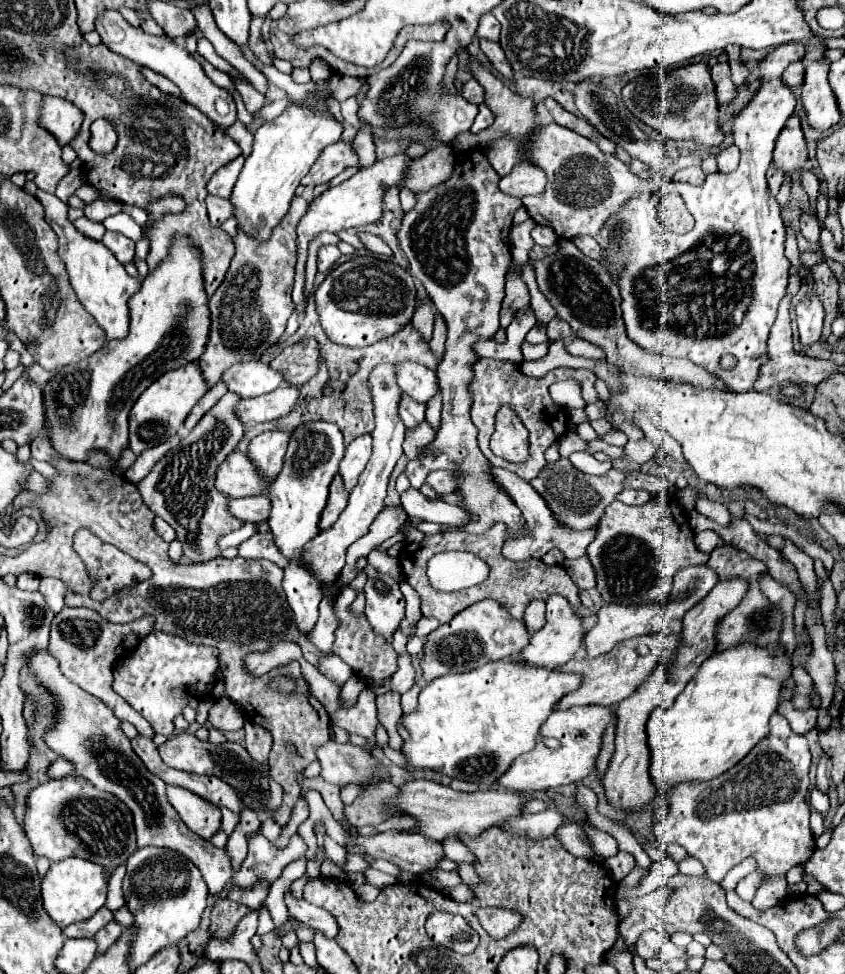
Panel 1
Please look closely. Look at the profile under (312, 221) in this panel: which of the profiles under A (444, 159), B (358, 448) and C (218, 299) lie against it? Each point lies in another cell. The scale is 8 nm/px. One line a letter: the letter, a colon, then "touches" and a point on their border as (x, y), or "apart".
A: touches (405, 174)
B: apart
C: touches (295, 256)

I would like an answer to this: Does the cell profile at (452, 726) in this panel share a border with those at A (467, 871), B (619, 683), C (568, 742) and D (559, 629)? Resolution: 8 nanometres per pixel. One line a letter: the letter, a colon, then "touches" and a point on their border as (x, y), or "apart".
A: apart
B: touches (568, 691)
C: touches (513, 761)
D: touches (534, 666)

